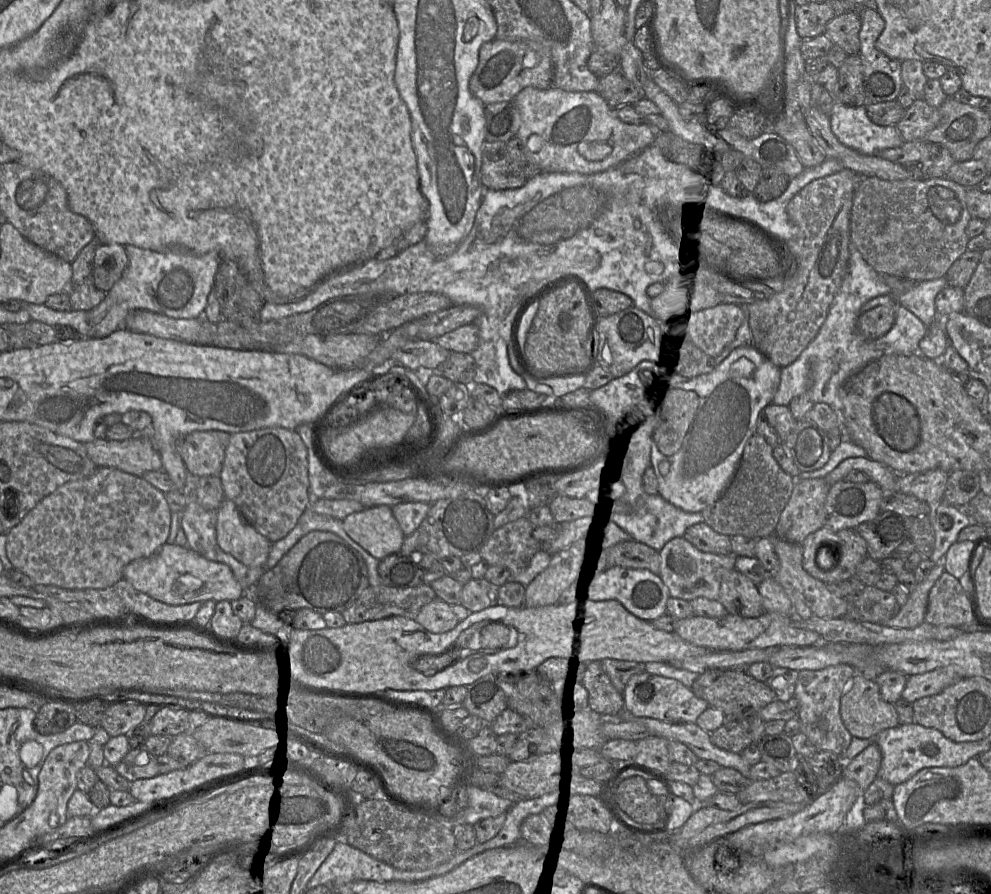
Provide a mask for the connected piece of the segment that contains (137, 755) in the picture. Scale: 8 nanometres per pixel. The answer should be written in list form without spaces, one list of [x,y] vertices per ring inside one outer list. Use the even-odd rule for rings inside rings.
[[[130,749],[114,769],[130,783],[138,779],[148,779],[158,775],[156,756],[146,750]]]

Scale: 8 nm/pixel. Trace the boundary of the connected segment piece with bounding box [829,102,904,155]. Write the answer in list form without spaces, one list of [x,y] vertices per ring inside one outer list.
[[[835,102],[829,117],[836,138],[861,154],[877,155],[884,149],[899,147],[904,142],[896,125],[880,126],[873,123],[865,105],[851,107]]]

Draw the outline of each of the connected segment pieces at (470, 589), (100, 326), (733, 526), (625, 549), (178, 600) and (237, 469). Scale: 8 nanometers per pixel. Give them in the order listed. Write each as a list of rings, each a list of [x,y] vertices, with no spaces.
[[[471,578],[463,585],[460,604],[470,612],[481,611],[498,604],[498,590],[499,586],[484,578]]]
[[[125,245],[125,249],[128,267],[123,277],[106,293],[98,306],[87,311],[92,338],[104,338],[123,329],[129,312],[139,309],[174,319],[202,318],[221,264],[221,257],[217,252],[198,256],[177,249],[152,251],[133,245]]]
[[[758,434],[747,441],[728,488],[719,500],[701,512],[704,523],[717,533],[727,536],[741,535],[759,539],[775,533],[780,515],[792,494],[795,478],[780,467],[773,456],[773,449]]]
[[[634,540],[625,542],[610,552],[610,556],[614,567],[645,569],[659,575],[660,554],[644,543]]]
[[[163,544],[151,556],[129,563],[123,579],[154,600],[168,605],[187,605],[205,601],[234,601],[243,597],[243,588],[225,564],[200,556],[187,546]]]
[[[270,427],[230,434],[219,478],[225,499],[232,501],[247,522],[271,543],[294,528],[309,504],[307,448],[295,430]]]

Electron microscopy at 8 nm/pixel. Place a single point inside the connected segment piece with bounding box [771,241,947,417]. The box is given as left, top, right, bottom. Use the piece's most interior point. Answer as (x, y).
(838, 351)

